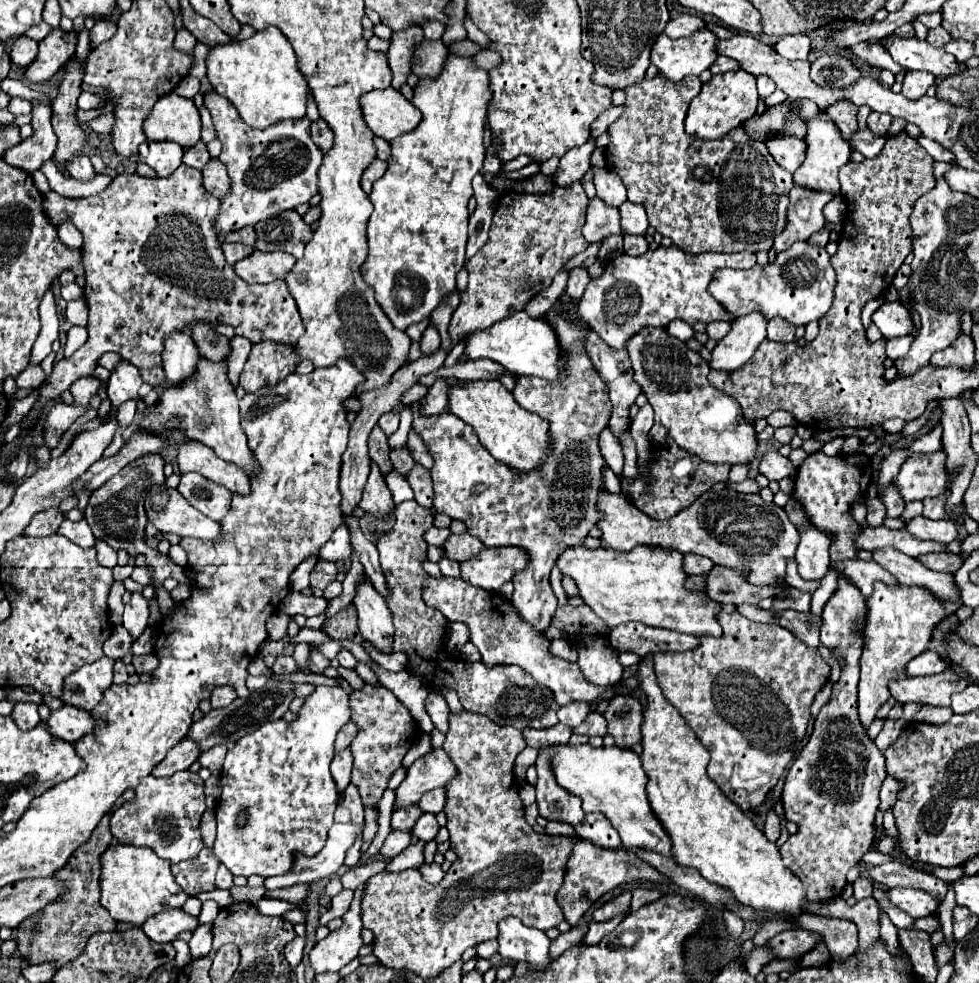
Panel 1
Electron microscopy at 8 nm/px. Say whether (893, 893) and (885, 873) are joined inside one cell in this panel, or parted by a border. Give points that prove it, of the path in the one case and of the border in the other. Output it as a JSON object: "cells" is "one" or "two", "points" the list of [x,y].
{"cells":"two","points":[[887,890],[890,888],[897,887],[918,889],[927,892],[928,894],[930,894],[930,896],[933,896],[938,901],[939,905]]}

